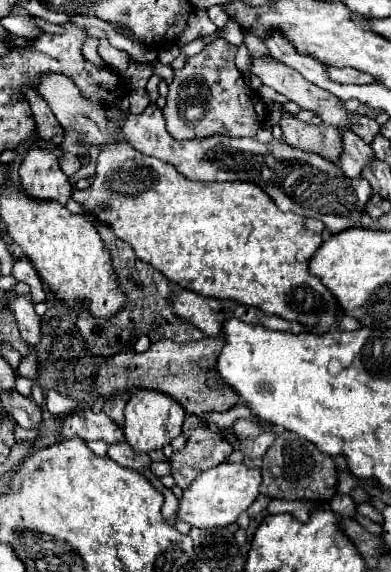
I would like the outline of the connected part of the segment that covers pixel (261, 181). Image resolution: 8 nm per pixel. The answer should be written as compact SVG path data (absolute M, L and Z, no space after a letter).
M150 103L142 113L132 115L126 113L122 125L122 139L124 143L128 143L132 149L156 157L156 159L164 159L166 163L172 163L182 175L186 175L188 179L196 179L196 181L250 181L260 185L282 211L292 211L304 217L314 217L320 219L326 229L332 235L342 233L344 229L358 225L362 215L366 213L366 203L372 197L372 187L364 177L356 177L350 179L344 175L344 171L340 171L340 167L336 167L336 163L314 155L310 151L302 151L296 147L290 147L288 143L282 143L280 139L270 139L268 143L260 143L258 139L250 139L250 137L230 137L230 135L208 135L208 137L198 137L198 139L174 139L164 125L162 119L162 111Z

